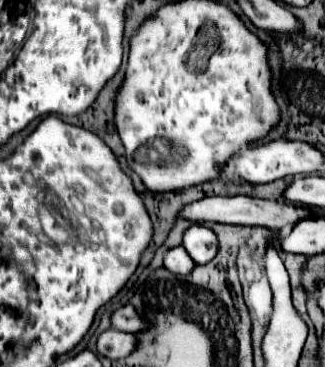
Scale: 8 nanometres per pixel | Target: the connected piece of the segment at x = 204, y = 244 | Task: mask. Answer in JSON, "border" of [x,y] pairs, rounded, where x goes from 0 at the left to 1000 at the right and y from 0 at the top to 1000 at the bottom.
{"border":[[[585,613],[560,640],[560,668],[609,722],[640,717],[665,695],[665,640],[628,613]]]}

